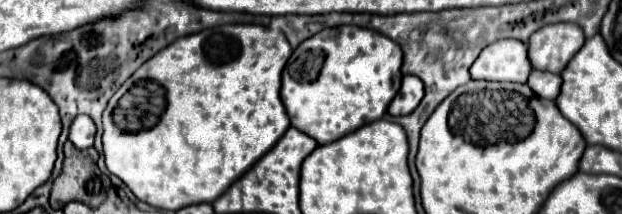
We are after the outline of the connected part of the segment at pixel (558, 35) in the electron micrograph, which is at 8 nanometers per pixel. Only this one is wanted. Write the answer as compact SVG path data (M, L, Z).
M555 23L537 29L529 41L529 61L533 69L559 73L571 57L585 43L583 31L579 25Z

